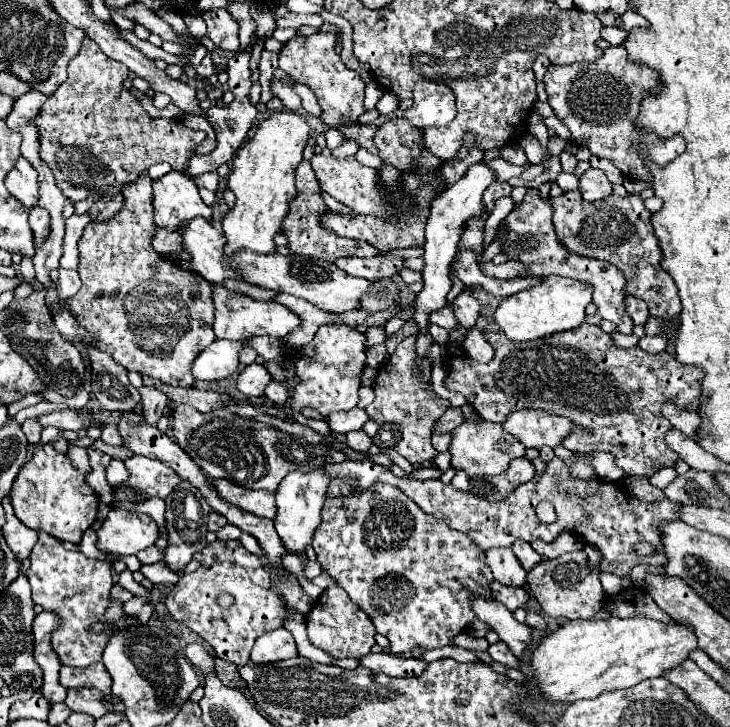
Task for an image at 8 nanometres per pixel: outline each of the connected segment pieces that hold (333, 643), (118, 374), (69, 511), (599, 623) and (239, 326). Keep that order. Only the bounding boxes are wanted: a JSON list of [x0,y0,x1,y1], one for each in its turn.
[[305,586,375,658],[87,348,141,412],[11,444,99,544],[531,618,697,702],[213,284,299,340]]

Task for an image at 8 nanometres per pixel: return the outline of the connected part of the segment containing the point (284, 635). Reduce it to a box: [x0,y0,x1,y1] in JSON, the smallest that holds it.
[251,628,297,664]

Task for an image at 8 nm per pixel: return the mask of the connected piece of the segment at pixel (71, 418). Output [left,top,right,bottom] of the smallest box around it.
[39,410,91,430]

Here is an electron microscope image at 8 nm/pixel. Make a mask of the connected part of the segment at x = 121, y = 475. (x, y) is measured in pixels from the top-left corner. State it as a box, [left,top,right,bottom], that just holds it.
[107,460,129,488]

